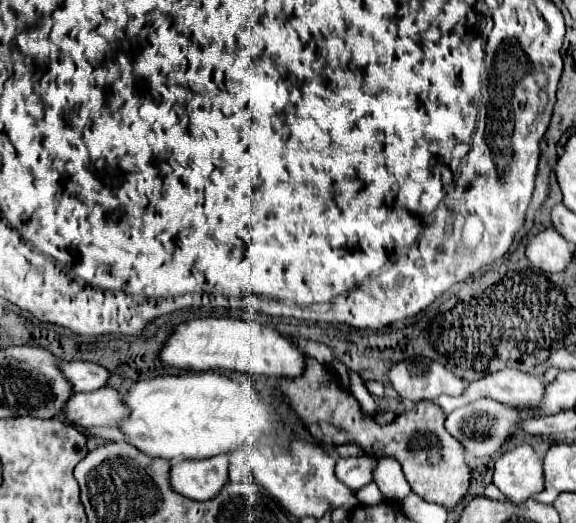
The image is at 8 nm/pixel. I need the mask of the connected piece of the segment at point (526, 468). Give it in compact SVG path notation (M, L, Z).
M523 443L503 453L495 463L493 485L497 485L511 503L523 503L539 493L543 489L543 469L533 447Z

